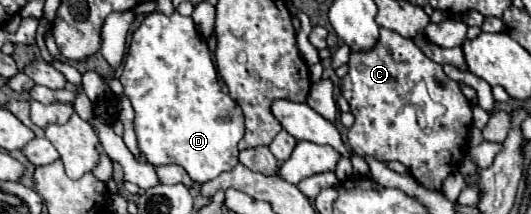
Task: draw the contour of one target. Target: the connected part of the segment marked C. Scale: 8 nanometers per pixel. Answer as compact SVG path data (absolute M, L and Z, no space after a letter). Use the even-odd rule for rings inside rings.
M387 30L387 42L381 38L371 50L363 52L351 52L351 58L347 62L347 76L341 78L341 92L347 98L351 112L355 116L355 124L349 130L349 144L357 156L375 156L381 162L397 160L407 166L411 176L423 184L429 190L439 190L441 182L451 174L457 172L457 164L467 154L467 136L471 128L473 113L472 103L465 98L459 84L445 76L441 70L441 64L427 58L411 38L403 38L401 34L395 34L393 30ZM423 80L427 86L429 100L417 100L413 102L411 92L415 86Z

